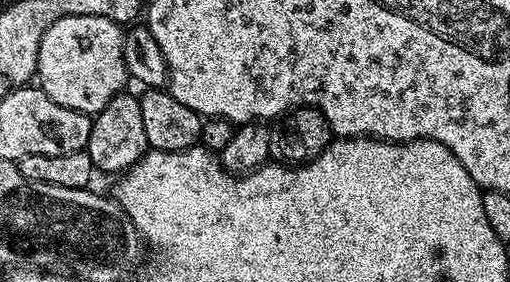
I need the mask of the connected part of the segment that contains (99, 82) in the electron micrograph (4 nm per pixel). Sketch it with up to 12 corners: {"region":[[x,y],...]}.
{"region":[[59,18],[36,79],[59,106],[95,114],[126,87],[122,25]]}

